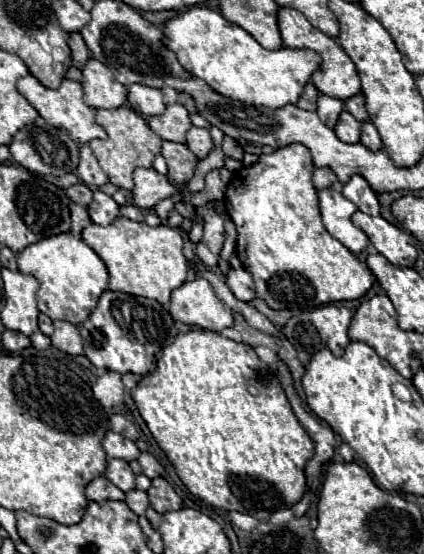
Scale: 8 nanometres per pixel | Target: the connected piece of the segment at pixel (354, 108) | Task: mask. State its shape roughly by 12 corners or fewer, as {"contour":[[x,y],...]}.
{"contour":[[362,94],[346,100],[348,110],[358,122],[368,120]]}

